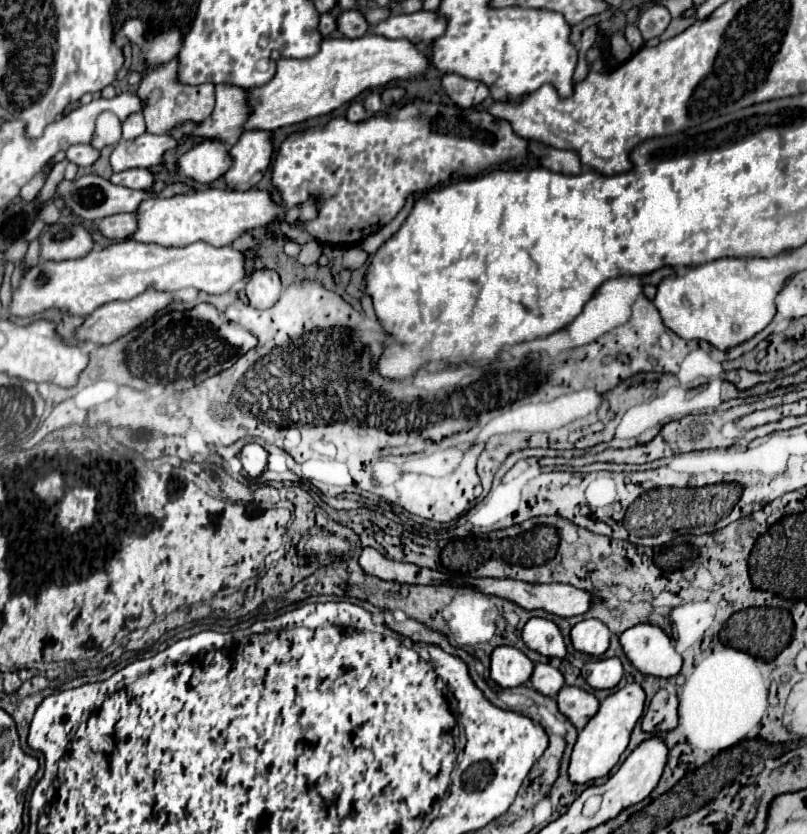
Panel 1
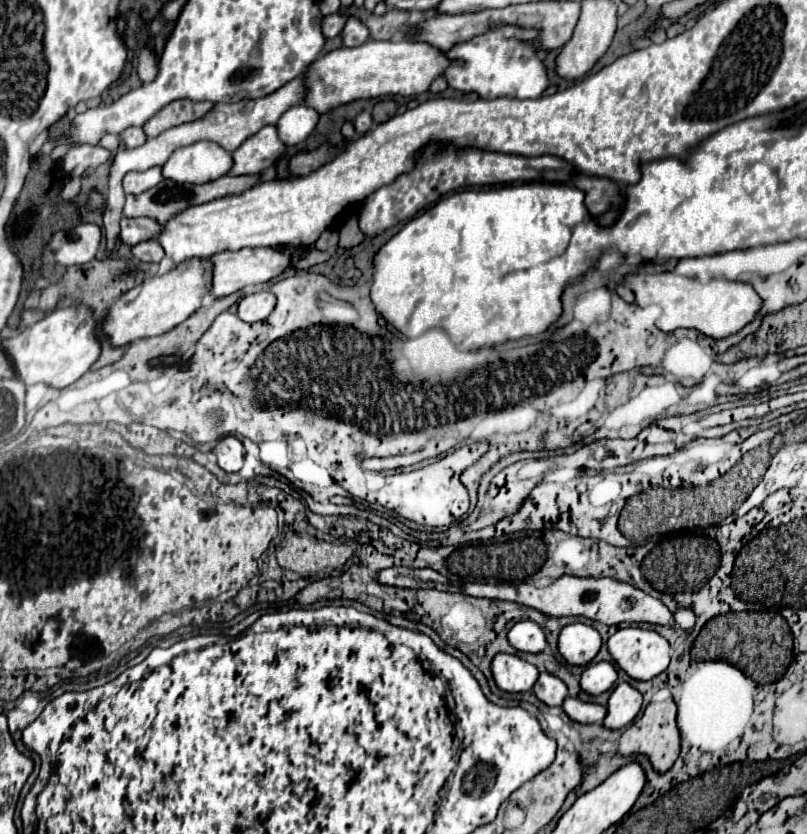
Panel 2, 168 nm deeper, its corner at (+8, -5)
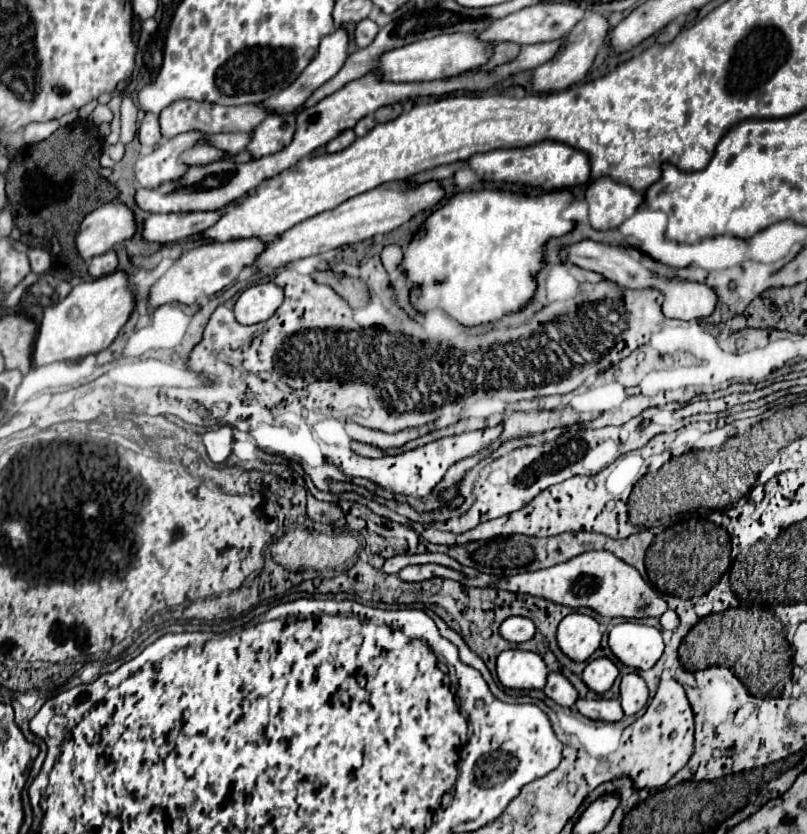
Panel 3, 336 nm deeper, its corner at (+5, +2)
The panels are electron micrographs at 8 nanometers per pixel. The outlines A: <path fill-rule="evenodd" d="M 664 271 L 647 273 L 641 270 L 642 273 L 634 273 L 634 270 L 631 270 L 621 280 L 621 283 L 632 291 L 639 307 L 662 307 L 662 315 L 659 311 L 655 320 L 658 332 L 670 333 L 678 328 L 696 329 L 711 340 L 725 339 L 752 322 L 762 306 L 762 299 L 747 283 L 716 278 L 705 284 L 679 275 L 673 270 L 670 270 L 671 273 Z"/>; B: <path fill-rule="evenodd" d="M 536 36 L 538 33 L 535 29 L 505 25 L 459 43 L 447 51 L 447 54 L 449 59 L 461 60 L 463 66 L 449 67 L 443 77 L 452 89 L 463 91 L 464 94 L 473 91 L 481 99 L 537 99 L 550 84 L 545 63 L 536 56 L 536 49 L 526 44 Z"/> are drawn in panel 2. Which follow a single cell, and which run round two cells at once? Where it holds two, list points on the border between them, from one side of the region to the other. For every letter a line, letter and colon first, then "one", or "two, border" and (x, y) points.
A: one
B: one

